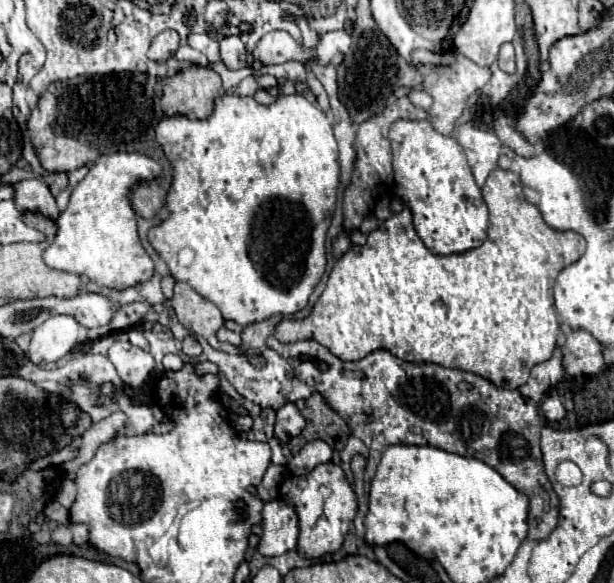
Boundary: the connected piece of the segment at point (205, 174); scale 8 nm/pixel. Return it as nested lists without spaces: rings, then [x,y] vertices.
[[[222,95],[214,111],[208,119],[186,119],[186,117],[164,117],[156,127],[156,141],[162,145],[164,155],[172,165],[172,185],[166,195],[166,209],[170,217],[160,225],[148,231],[148,241],[156,249],[156,253],[168,263],[168,269],[176,281],[188,283],[198,295],[212,301],[224,319],[232,319],[238,325],[248,325],[256,321],[264,321],[272,315],[292,315],[306,307],[308,297],[312,295],[314,287],[318,285],[320,277],[326,269],[326,231],[332,221],[332,213],[336,209],[336,191],[340,183],[340,163],[338,163],[338,147],[332,133],[332,125],[328,117],[312,105],[302,95],[280,95],[270,105],[260,105],[252,97],[240,95]]]

